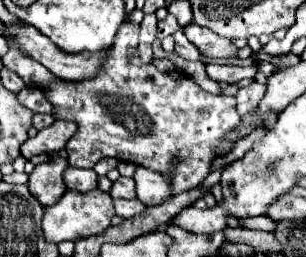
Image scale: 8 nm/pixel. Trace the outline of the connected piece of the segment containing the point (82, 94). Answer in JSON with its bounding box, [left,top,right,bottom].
[43,21,241,193]

